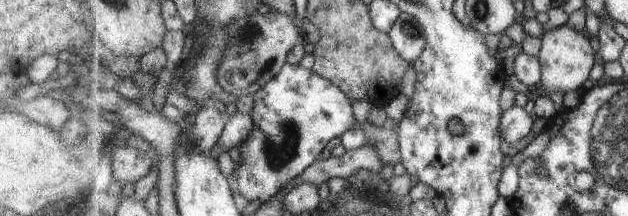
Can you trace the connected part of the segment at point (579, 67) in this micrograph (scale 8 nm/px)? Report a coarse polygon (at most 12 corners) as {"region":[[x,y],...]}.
{"region":[[566,24],[543,37],[542,86],[570,93],[591,78],[598,51]]}

